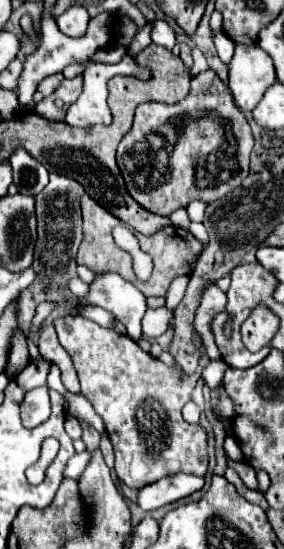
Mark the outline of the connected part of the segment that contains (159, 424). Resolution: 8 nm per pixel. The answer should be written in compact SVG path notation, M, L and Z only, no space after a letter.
M78 314L62 316L54 320L54 328L58 332L60 344L72 356L78 380L82 386L82 396L90 400L96 414L104 420L106 434L116 452L116 476L134 490L148 486L170 474L194 474L204 476L208 470L208 434L200 424L188 424L182 418L182 406L191 400L196 380L202 376L203 369L210 363L206 353L202 353L197 371L190 376L180 376L176 370L164 366L158 358L152 358L150 352L144 352L134 340L126 334L116 334L114 330L106 330L96 322L82 318Z

